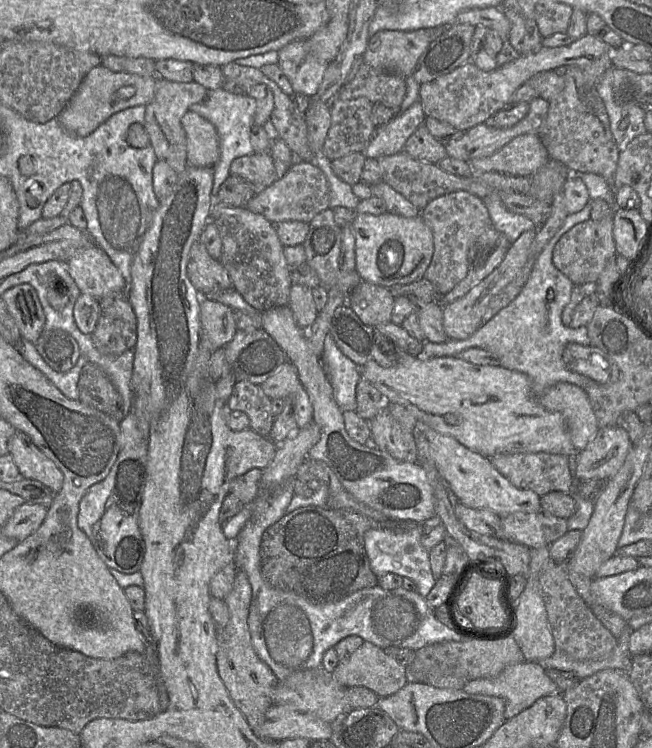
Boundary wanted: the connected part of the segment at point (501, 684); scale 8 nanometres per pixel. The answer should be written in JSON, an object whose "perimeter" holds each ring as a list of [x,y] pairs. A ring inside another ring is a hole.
{"perimeter":[[[525,661],[507,666],[493,678],[478,678],[469,681],[463,690],[470,694],[483,694],[502,698],[505,702],[504,716],[509,720],[530,707],[541,697],[559,693],[557,684],[547,675],[546,670],[537,662]]]}

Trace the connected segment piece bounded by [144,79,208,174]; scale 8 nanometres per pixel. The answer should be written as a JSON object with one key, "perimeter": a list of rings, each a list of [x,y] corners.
{"perimeter":[[[159,79],[154,98],[146,105],[144,128],[157,160],[165,161],[177,174],[187,167],[187,139],[181,118],[191,105],[202,102],[208,90],[199,83]]]}

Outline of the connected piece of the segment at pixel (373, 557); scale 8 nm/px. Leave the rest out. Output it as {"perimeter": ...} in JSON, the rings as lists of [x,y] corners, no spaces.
{"perimeter":[[[404,521],[396,528],[371,528],[364,535],[364,543],[371,569],[379,579],[386,573],[394,573],[407,577],[415,582],[417,592],[421,596],[426,597],[436,584],[437,579],[431,569],[429,551],[422,545],[423,530],[419,523],[421,522]]]}

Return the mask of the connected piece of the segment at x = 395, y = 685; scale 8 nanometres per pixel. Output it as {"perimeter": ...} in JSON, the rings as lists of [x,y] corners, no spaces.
{"perimeter":[[[364,641],[347,659],[339,661],[331,675],[334,681],[342,687],[363,686],[379,697],[396,693],[408,682],[406,667],[388,655],[385,649],[368,641]]]}

